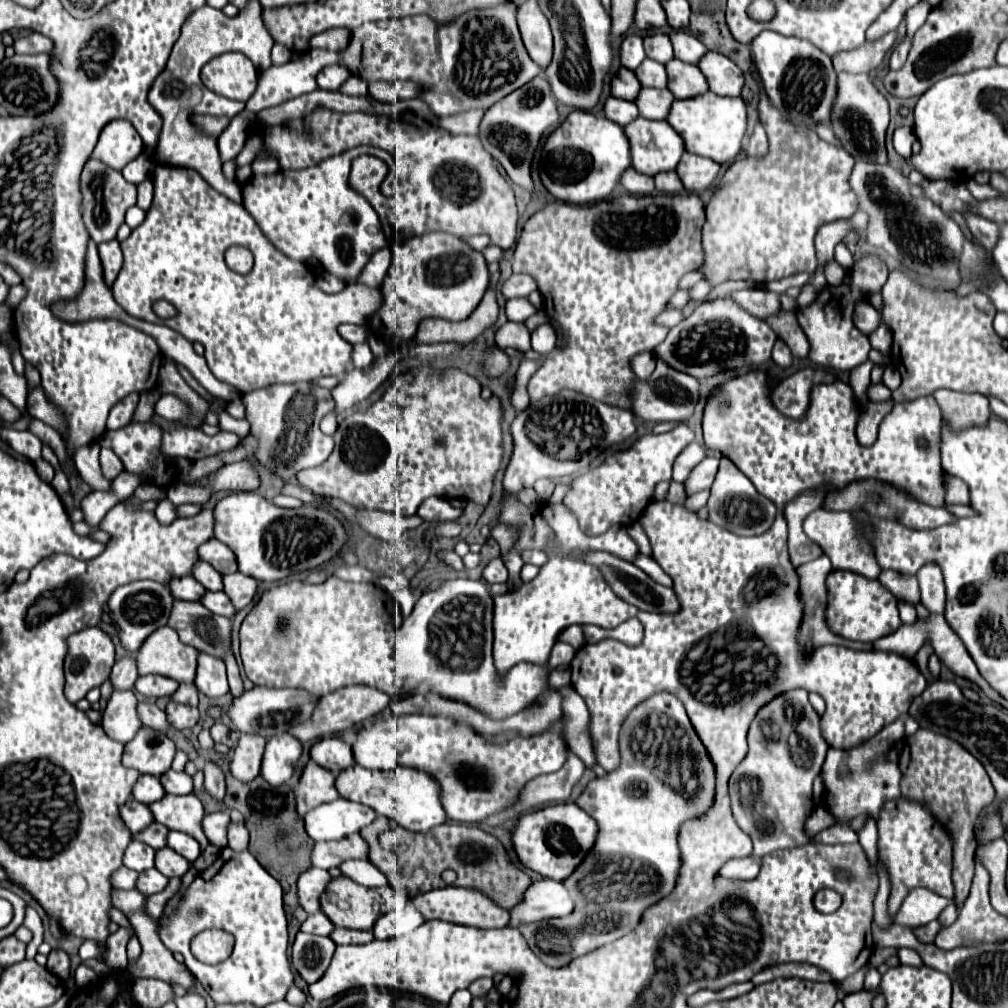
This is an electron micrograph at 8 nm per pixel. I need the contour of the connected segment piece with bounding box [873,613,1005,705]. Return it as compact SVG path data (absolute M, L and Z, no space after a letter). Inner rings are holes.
M930 613L927 619L917 619L913 625L903 625L899 631L895 631L895 633L883 637L881 641L877 639L877 641L873 643L873 647L879 649L879 651L897 653L897 655L901 655L901 657L905 657L905 659L913 659L913 657L917 655L917 651L919 651L925 643L929 643L929 645L933 647L934 653L939 657L941 662L945 664L945 667L949 667L951 673L955 673L955 675L959 675L959 677L969 679L971 683L975 683L993 703L1001 705L1001 703L1005 701L1005 699L1001 699L1001 695L995 693L995 689L991 689L991 685L979 675L979 671L977 671L977 667L975 667L971 655L967 653L963 641L955 635L955 631L951 631L951 627L947 625L944 615Z

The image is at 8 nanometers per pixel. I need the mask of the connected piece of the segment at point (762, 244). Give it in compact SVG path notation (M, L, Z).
M759 83L759 119L769 135L769 151L761 159L737 159L721 177L715 195L705 205L705 225L703 225L703 263L699 271L709 285L721 285L729 279L751 279L755 283L769 283L783 279L801 271L815 273L815 233L821 225L839 219L851 219L857 211L857 199L849 185L849 177L855 159L843 151L843 147L825 143L815 131L807 127L795 127L785 121L783 115L773 107L769 97Z

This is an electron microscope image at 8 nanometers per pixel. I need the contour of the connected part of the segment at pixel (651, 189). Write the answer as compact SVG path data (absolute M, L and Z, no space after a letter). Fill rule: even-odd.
M627 167L627 171L623 171L619 185L633 195L653 195L655 193L655 185L653 185L653 177L643 175L639 171L635 171L633 167Z

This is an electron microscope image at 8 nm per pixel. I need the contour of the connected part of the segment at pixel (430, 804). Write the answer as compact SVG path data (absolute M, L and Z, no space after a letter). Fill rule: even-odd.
M353 765L337 775L335 787L343 799L363 803L371 807L377 815L385 815L409 831L429 831L445 823L447 819L443 805L439 803L439 785L435 783L435 779L431 779L431 775L417 769L397 767L395 771L385 771L357 769L357 765Z

